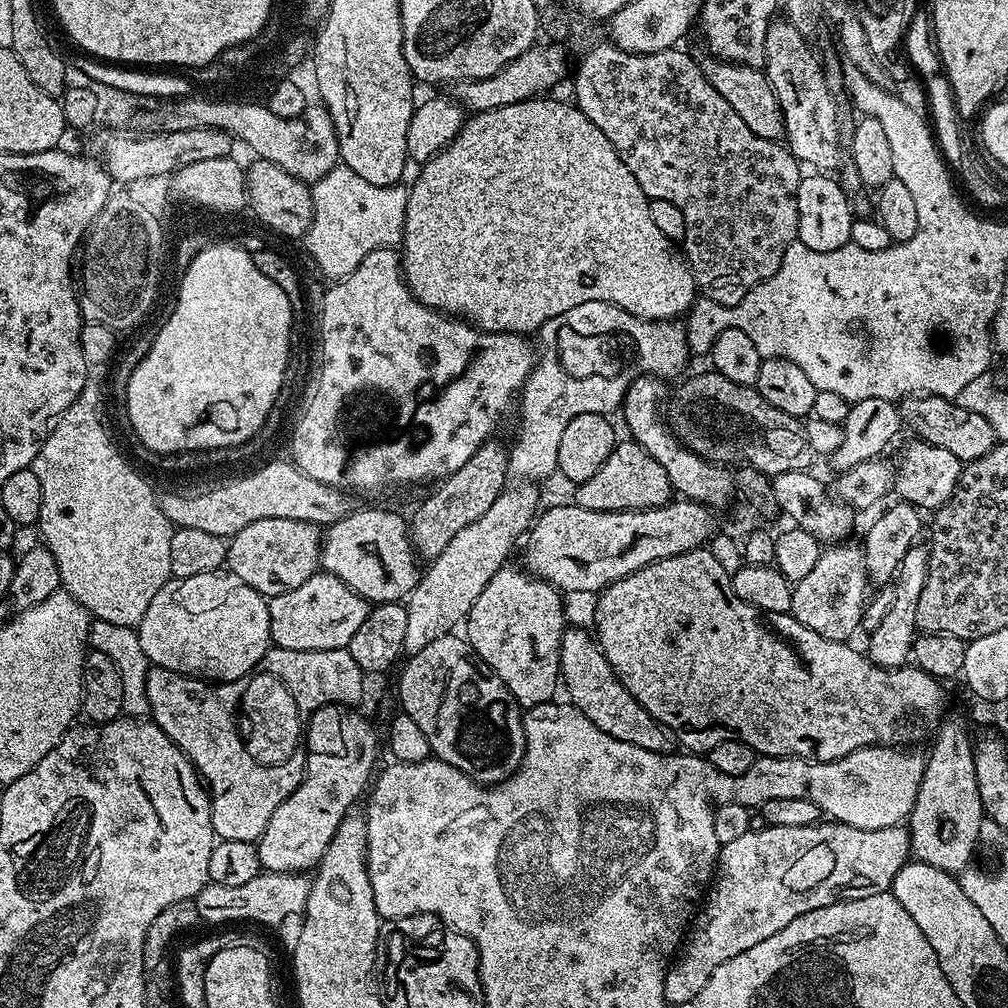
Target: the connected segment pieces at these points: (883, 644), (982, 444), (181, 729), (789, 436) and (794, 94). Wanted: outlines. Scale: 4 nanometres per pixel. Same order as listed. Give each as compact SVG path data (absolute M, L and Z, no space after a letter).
M917 542L910 550L906 550L906 558L898 566L894 577L896 589L894 602L890 602L890 610L882 618L878 630L868 637L866 654L878 666L883 668L902 668L909 663L912 655L912 643L916 640L918 629L918 598L922 598L922 586L926 586L926 570L928 569L928 549L923 543Z
M910 396L899 401L900 419L917 432L919 439L925 444L942 446L942 450L950 450L954 458L961 462L982 458L997 444L994 428L981 414L972 413L968 409L947 400L944 396Z
M155 666L147 670L144 692L148 695L151 719L188 755L206 781L212 802L213 833L221 840L259 840L266 822L270 822L270 814L274 814L274 810L278 810L278 806L282 806L282 802L286 802L286 798L290 798L290 794L294 794L297 786L304 781L305 760L292 760L288 768L256 768L256 764L240 752L240 744L236 744L236 736L232 736L232 704L236 704L236 692L240 692L240 688L232 688L227 682L183 676L180 672Z
M714 370L707 371L678 385L666 404L667 411L668 408L672 411L670 426L683 445L717 465L749 464L771 477L813 467L814 453L804 425L797 417L782 414L782 410L770 406L753 385L730 382L730 378Z
M786 18L773 19L768 25L764 47L764 67L770 86L782 106L786 147L812 170L839 169L840 160L840 112L836 100L828 89L828 82L819 60L812 52L807 40Z

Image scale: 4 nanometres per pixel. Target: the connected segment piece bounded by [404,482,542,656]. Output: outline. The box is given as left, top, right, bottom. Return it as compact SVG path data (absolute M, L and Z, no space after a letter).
M516 482L505 487L498 498L494 498L494 506L478 518L478 522L470 522L463 530L458 530L454 538L432 561L421 571L420 581L406 597L406 638L404 652L408 656L418 654L430 642L455 633L456 628L467 621L470 606L478 602L478 594L486 590L486 582L498 574L498 570L509 563L508 555L516 544L516 536L523 537L532 527L541 507L541 489L532 482Z

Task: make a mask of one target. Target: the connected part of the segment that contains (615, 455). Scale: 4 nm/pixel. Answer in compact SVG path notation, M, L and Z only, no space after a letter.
M624 438L616 443L610 458L602 462L602 467L594 475L586 478L586 482L575 485L574 503L586 510L641 512L669 503L673 496L672 483L666 470L662 470L662 462L658 462L658 458L650 455L635 440Z

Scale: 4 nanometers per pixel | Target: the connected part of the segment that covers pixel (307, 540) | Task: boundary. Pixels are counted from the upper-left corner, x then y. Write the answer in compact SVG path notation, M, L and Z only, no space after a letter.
M258 518L258 522L242 526L227 545L227 571L242 578L246 586L254 586L258 594L271 598L294 590L294 586L302 586L320 568L322 528L294 518Z

